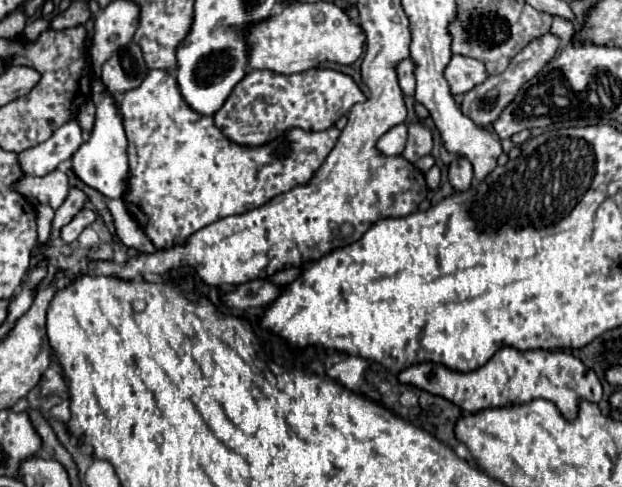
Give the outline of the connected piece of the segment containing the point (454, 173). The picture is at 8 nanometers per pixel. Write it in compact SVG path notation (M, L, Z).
M456 157L448 167L448 179L456 191L466 191L472 183L472 163L466 157Z

